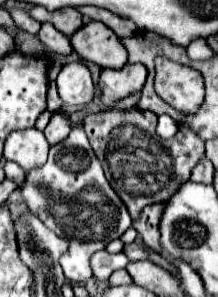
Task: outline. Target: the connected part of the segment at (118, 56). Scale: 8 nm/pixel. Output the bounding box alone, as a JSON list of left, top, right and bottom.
[71,22,127,68]

